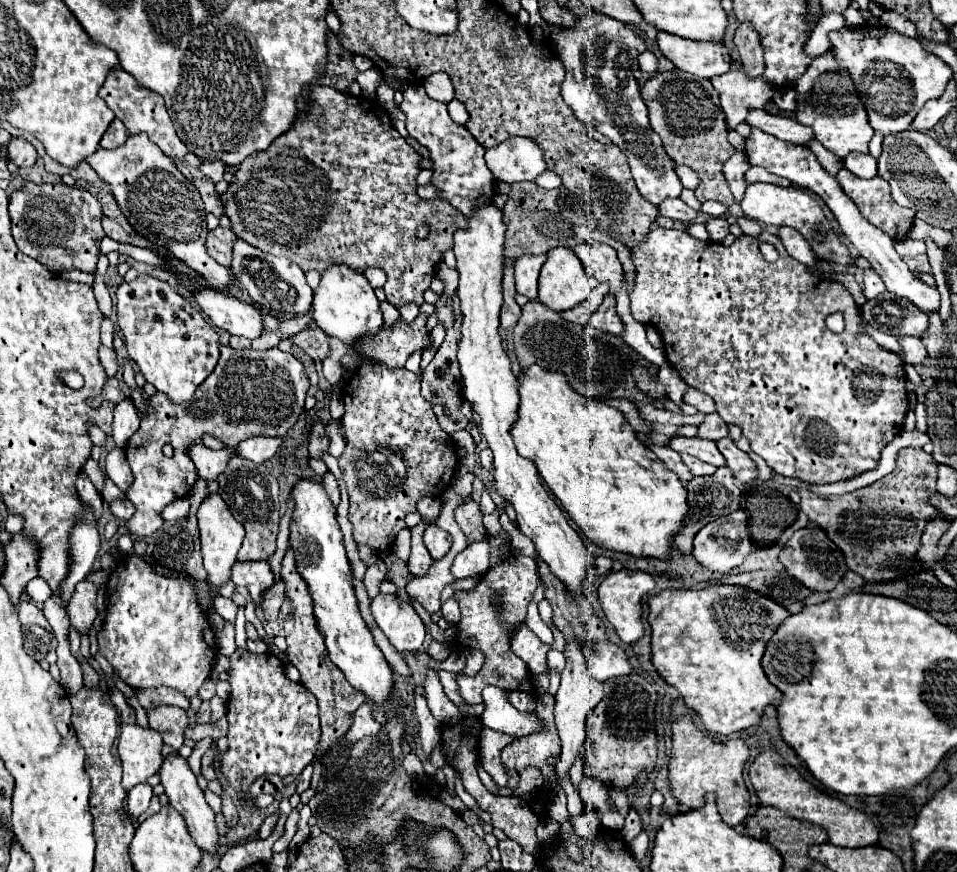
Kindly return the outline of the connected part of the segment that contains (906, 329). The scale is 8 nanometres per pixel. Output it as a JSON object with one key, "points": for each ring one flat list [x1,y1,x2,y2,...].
{"points":[[882,292,878,298,866,302,862,308,862,318,872,326,886,334,890,328,898,326,900,332,896,336,916,336,920,338,928,328,928,316,920,312,914,304,904,298,898,298,890,292]]}

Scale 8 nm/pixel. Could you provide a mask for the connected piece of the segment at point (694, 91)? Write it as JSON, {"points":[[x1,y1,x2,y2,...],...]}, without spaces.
{"points":[[684,70,660,72,650,76,640,94,650,112,650,126,660,134,668,156,684,166,690,166,700,176,700,186,696,188,696,198,700,202,720,200,726,206,734,204,734,196,722,174,724,162,736,152,728,142,728,126,724,112,720,108,720,98,710,80,698,78]]}

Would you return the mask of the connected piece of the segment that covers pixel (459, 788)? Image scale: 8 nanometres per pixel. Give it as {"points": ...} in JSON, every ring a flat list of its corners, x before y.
{"points":[[455,770,455,776,456,776,456,781,455,781,455,792,456,795,464,802,464,804,470,808,470,809,478,809,478,805,476,804,476,801,468,792,466,792,465,788,463,787,461,778,459,773]]}

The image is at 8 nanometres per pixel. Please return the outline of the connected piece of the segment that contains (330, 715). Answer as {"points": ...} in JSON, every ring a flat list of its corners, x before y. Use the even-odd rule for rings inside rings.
{"points":[[290,550,286,552,286,556,282,560,282,572,280,572,280,576,282,576,282,582,286,584,288,598,292,602,292,614,284,622,284,632,286,632,286,642,288,642,286,654,288,654,288,660,300,672,300,684,306,686,306,690,310,690,318,698,318,708,320,708,322,736,320,736,318,754,316,754,316,758,312,762,312,766,314,766,312,788,316,790,318,780,322,778,320,758,326,756,332,750,332,746,336,746,346,736,346,732,350,730,350,724,352,724,352,714,366,700,366,696,362,692,358,692,354,686,350,686,348,680,344,678,342,670,328,660,328,650,324,646,324,638,322,638,322,634,316,628,314,610,312,610,312,598,310,598,310,594,306,590,306,582,296,572,296,560,294,560,294,554]]}

